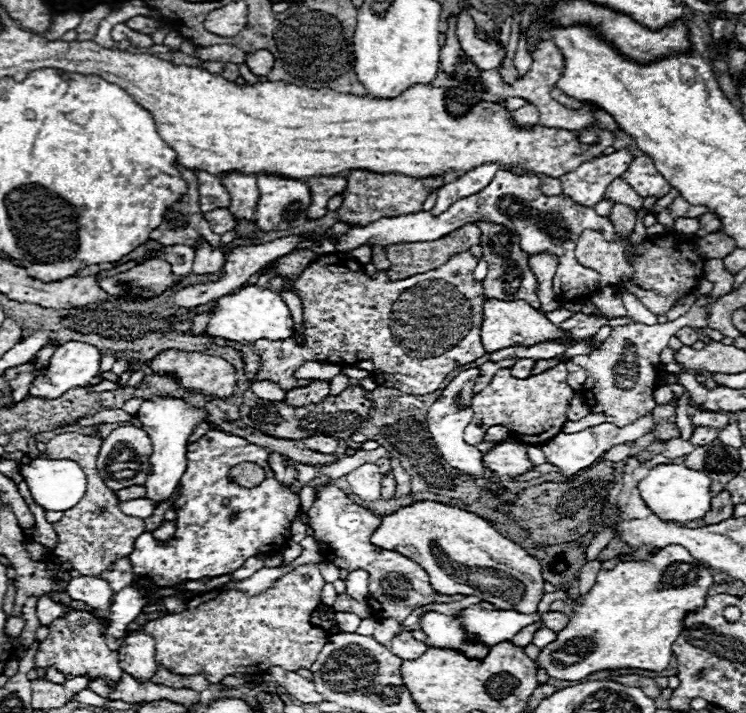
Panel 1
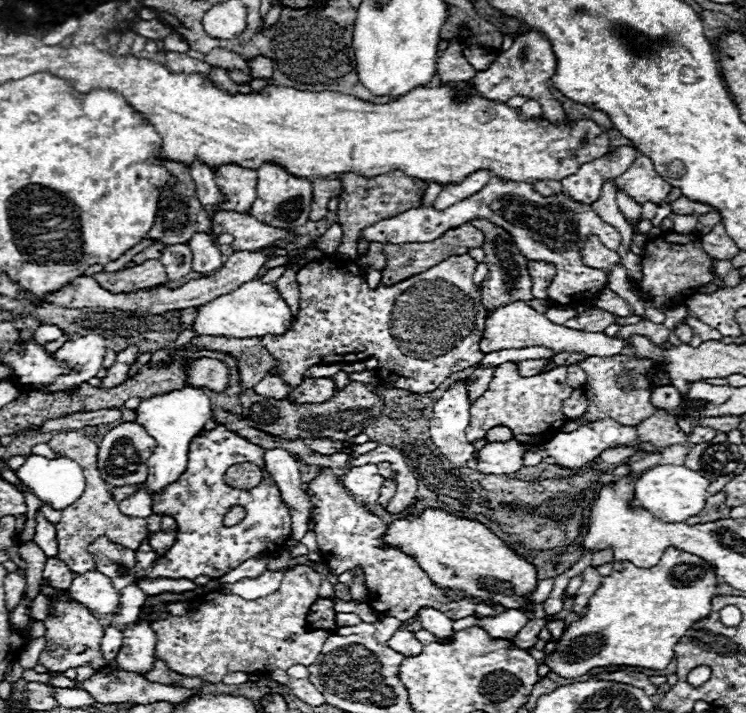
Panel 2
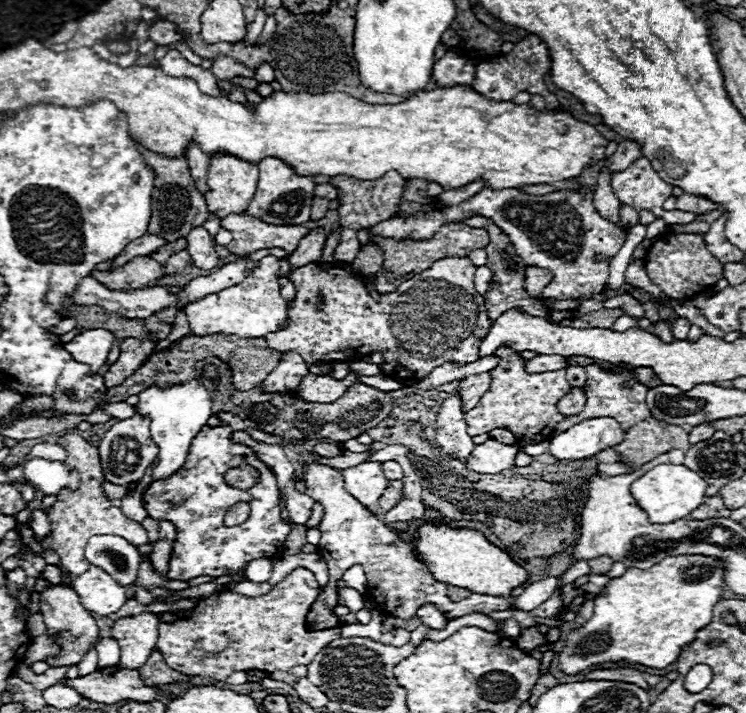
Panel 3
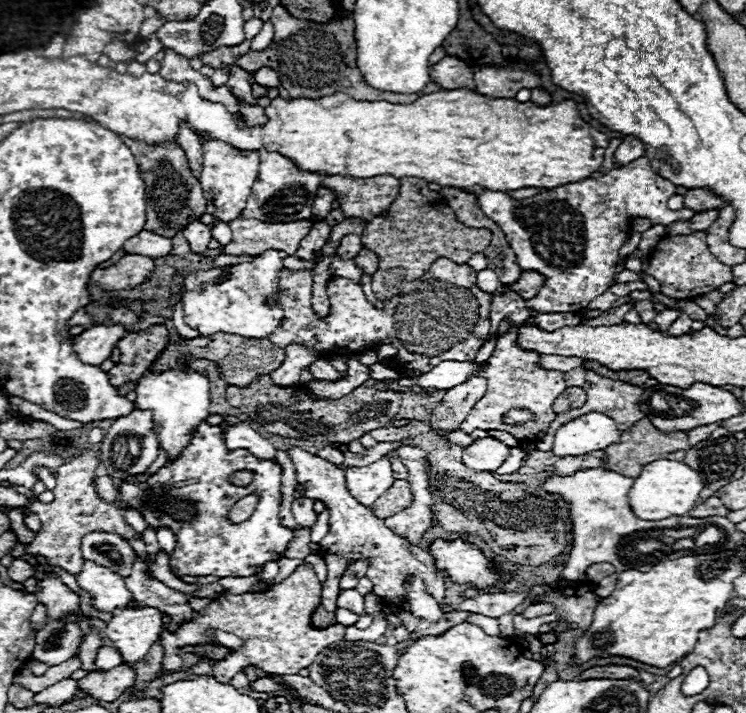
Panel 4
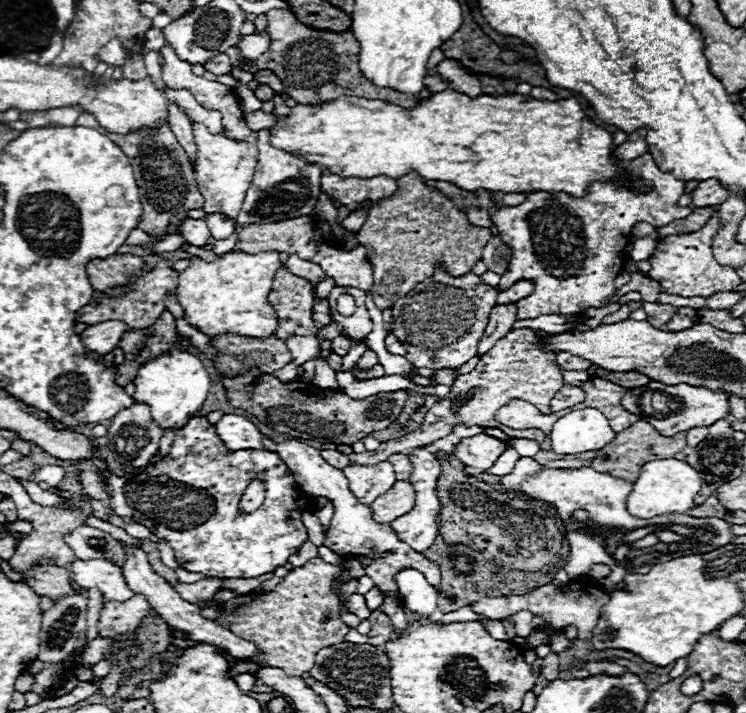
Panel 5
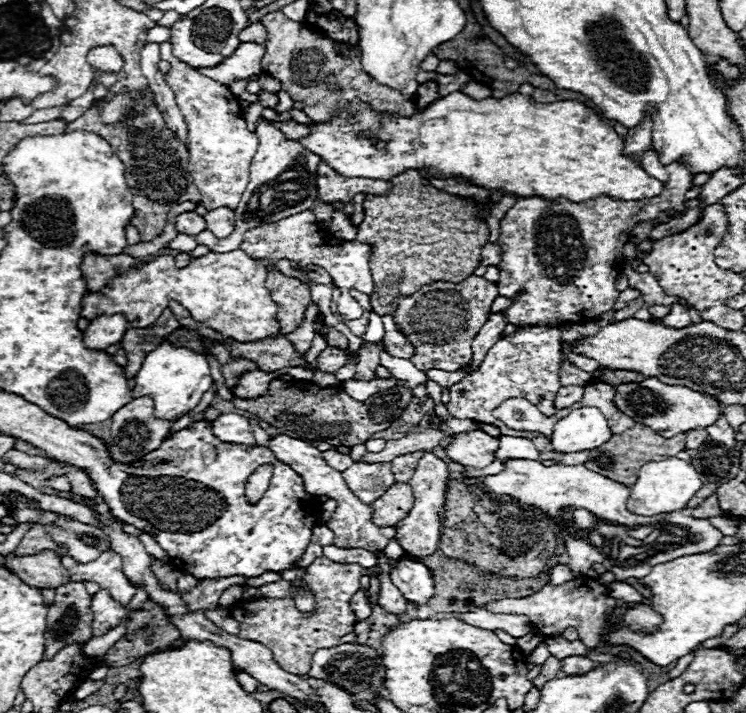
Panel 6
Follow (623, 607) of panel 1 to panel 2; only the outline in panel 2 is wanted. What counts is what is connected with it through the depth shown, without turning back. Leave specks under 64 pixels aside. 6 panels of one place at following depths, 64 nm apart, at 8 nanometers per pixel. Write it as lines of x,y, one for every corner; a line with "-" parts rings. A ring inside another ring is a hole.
668,548
652,568
638,568
632,562
622,562
622,566
622,572
614,570
610,576
602,576
600,588
588,600
586,614
574,620
556,640
556,650
544,660
550,672
556,672
562,678
578,678
600,666
642,666
664,670
674,658
674,644
694,622
710,614
710,600
716,590
716,572
702,558
680,552
678,548

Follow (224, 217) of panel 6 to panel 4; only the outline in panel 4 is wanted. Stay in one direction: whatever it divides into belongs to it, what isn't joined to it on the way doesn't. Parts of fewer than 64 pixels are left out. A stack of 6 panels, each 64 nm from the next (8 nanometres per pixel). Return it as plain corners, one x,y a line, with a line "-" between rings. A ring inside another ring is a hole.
218,220
216,228
212,228
212,236
214,236
214,240
216,240
220,246
226,246
226,244
232,240
232,230
230,230
230,226
228,226
226,222
220,222
220,220

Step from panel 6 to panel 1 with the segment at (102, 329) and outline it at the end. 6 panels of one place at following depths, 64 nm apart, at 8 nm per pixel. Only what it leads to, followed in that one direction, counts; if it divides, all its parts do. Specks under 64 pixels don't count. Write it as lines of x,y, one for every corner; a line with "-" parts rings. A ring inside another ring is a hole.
68,342
58,346
50,358
44,376
36,376
28,396
58,398
72,388
86,386
100,370
100,350
84,342

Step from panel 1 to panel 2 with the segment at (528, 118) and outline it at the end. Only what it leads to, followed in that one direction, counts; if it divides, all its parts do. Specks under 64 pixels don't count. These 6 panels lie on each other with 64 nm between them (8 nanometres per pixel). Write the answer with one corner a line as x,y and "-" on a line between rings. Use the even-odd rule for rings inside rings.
528,100
522,108
520,108
520,116
522,118
538,118
542,114
542,108
538,106
536,100

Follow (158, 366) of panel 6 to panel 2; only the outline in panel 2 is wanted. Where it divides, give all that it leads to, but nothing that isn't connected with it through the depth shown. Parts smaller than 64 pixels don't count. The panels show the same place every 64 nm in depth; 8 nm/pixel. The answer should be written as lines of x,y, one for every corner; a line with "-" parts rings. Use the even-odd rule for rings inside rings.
186,386
182,390
174,390
168,394
142,398
136,414
136,422
144,424
144,428
148,428
148,434
156,440
156,452
148,458
148,478
144,482
148,494
156,494
164,490
168,484
176,482
186,470
190,440
202,430
206,420
212,418
210,398
204,394
202,388

